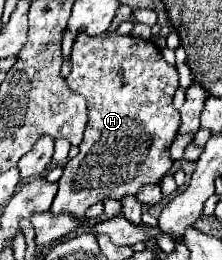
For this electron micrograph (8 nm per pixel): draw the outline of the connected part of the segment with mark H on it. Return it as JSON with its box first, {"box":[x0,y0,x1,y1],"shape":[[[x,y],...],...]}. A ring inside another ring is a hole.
{"box":[49,32,181,216],"shape":[[[105,32],[99,36],[79,34],[71,48],[71,66],[67,84],[73,92],[85,96],[89,120],[79,154],[65,164],[65,172],[59,180],[59,192],[49,212],[73,212],[75,216],[81,216],[95,202],[103,202],[105,198],[121,200],[129,194],[137,196],[143,186],[159,184],[169,174],[173,164],[169,148],[181,126],[179,112],[171,102],[175,90],[179,88],[179,74],[175,66],[163,60],[161,50],[151,40],[121,36],[117,32]]]}

